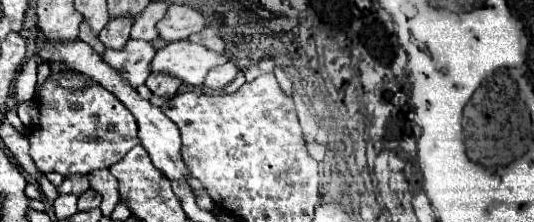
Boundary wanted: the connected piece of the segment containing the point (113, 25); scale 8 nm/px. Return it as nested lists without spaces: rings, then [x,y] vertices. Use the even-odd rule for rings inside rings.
[[[114,18],[110,20],[104,30],[100,32],[100,40],[104,42],[106,48],[114,48],[114,50],[122,50],[124,44],[130,38],[130,28],[132,28],[132,18]]]

